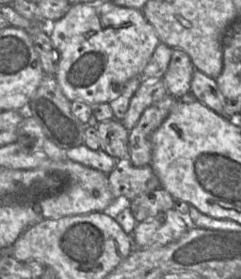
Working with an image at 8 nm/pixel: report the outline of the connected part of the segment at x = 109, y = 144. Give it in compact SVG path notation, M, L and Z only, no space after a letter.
M117 119L96 125L100 149L117 159L129 158L129 130Z

